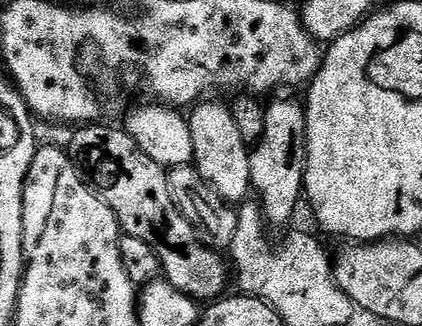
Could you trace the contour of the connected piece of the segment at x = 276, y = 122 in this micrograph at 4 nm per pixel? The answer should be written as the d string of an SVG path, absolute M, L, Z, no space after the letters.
M296 101L267 102L264 114L266 131L262 131L262 139L250 153L252 189L264 210L265 222L269 226L288 225L296 213L296 204L302 201L304 172L308 166L304 105Z

